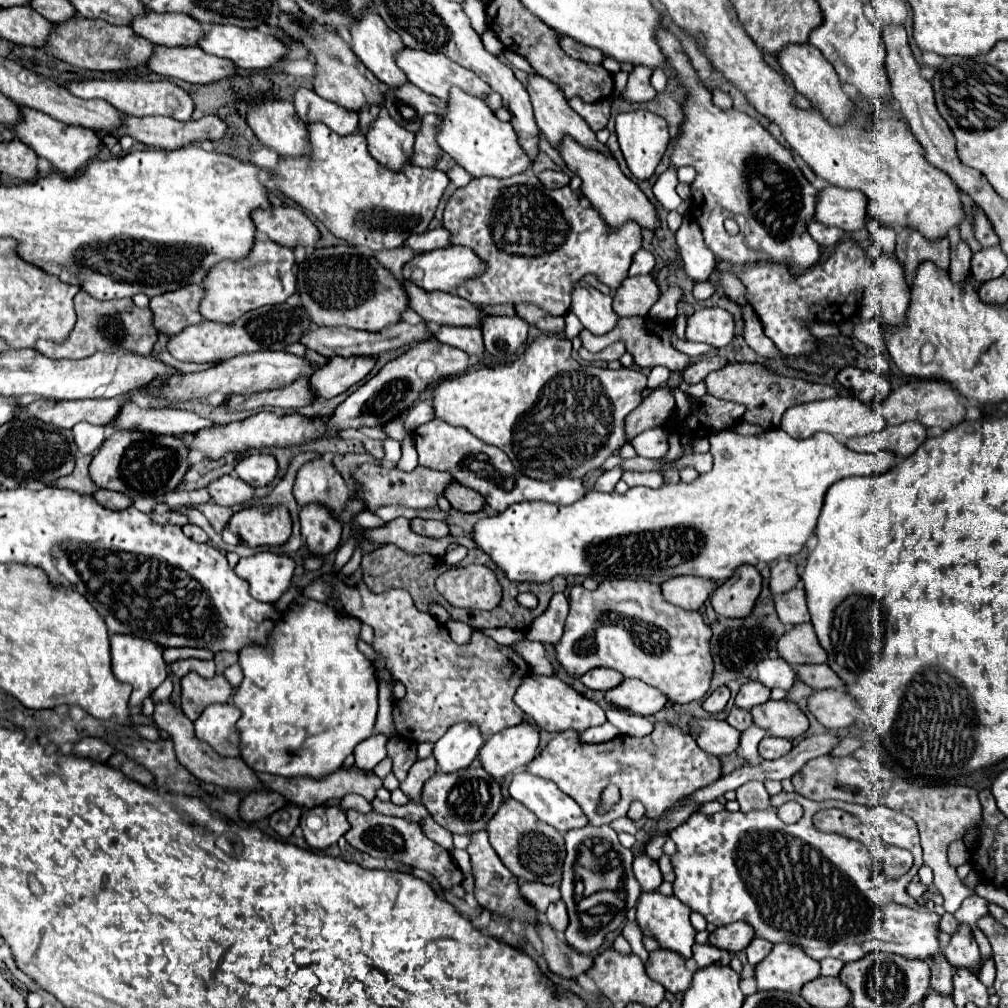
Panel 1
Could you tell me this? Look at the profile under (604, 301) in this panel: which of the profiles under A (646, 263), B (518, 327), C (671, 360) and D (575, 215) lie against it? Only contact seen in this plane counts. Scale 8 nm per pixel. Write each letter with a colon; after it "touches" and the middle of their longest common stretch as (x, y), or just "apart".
A: apart
B: apart
C: touches (603, 333)
D: touches (571, 291)

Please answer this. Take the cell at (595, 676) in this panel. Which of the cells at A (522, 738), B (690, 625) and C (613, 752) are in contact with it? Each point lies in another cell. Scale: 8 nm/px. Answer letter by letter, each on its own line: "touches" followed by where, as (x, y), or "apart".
A: apart
B: touches (607, 668)
C: apart

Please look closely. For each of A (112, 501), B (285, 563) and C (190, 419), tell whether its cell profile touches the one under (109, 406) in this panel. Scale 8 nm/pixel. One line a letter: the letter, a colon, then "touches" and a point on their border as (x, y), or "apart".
A: apart
B: apart
C: touches (118, 414)

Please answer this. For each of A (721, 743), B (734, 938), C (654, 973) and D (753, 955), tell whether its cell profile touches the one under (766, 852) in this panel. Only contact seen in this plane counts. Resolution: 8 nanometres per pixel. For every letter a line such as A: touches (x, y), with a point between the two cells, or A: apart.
A: apart
B: touches (742, 921)
C: apart
D: touches (765, 939)

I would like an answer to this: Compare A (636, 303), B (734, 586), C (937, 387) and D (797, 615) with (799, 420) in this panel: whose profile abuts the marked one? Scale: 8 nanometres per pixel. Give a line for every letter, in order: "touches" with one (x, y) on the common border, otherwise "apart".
A: apart
B: apart
C: touches (880, 415)
D: apart

